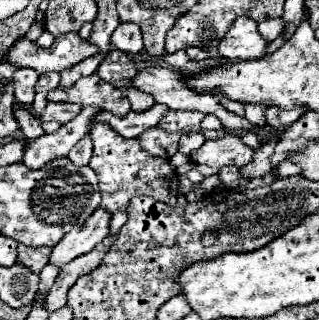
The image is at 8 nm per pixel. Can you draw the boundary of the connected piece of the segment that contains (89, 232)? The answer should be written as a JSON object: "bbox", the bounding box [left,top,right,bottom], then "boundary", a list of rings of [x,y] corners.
{"bbox":[50,208,110,268],"boundary":[[[98,208],[84,226],[78,226],[70,230],[54,248],[50,254],[50,264],[62,268],[66,262],[74,260],[76,256],[82,256],[90,252],[98,242],[102,242],[108,236],[108,224],[110,214],[102,208]]]}

